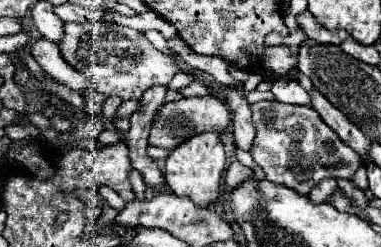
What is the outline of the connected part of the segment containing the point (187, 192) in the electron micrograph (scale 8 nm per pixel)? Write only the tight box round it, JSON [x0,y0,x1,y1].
[166,132,226,208]

